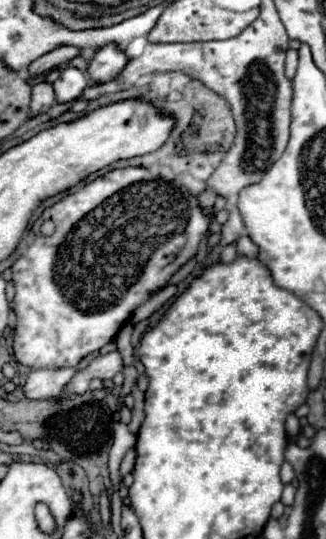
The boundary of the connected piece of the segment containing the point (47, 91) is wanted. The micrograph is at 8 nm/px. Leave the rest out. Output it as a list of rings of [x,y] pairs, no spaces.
[[[42,81],[32,87],[32,101],[30,101],[30,117],[46,113],[54,105],[54,89],[50,83]]]

